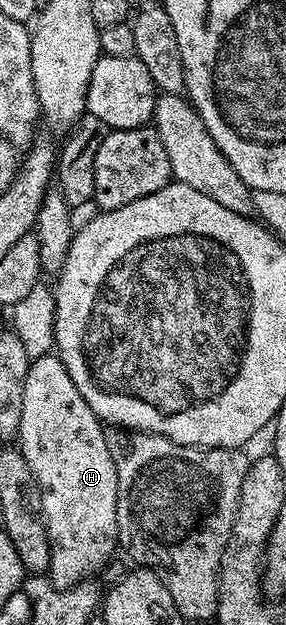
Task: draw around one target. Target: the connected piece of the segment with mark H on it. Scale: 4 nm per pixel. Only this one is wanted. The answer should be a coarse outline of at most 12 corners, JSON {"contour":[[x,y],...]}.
{"contour":[[51,352],[24,379],[16,439],[42,493],[48,577],[118,545],[116,454]]}

